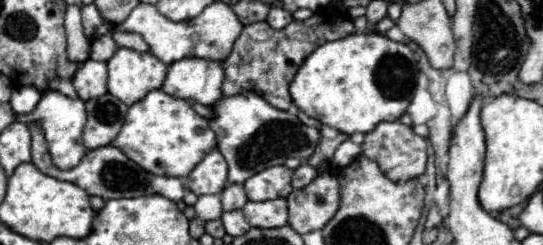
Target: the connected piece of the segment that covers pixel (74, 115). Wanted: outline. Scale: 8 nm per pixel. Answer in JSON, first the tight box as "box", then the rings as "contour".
{"box":[16,92,86,170],"contour":[[[46,92],[46,94],[42,94],[42,100],[30,114],[18,114],[16,121],[40,126],[40,130],[48,142],[48,152],[52,156],[52,162],[60,170],[74,168],[86,154],[86,148],[82,146],[82,128],[86,124],[86,108],[84,108],[82,100],[72,100],[60,92],[58,94]]]}

